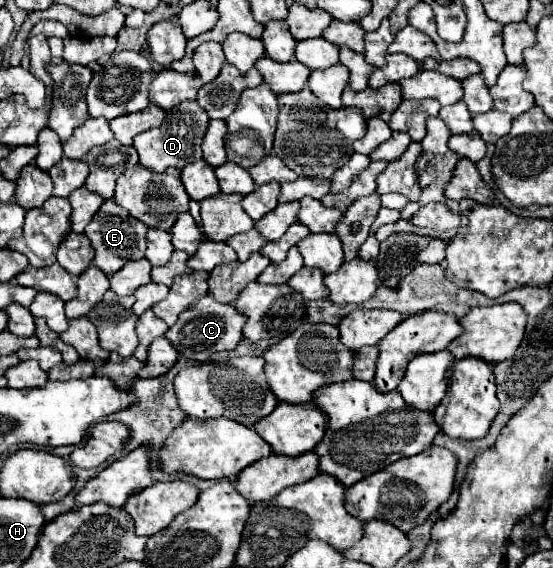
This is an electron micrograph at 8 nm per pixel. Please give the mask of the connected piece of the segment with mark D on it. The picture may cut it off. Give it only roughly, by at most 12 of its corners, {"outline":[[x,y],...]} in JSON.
{"outline":[[196,101],[134,139],[152,171],[202,159],[210,117]]}

